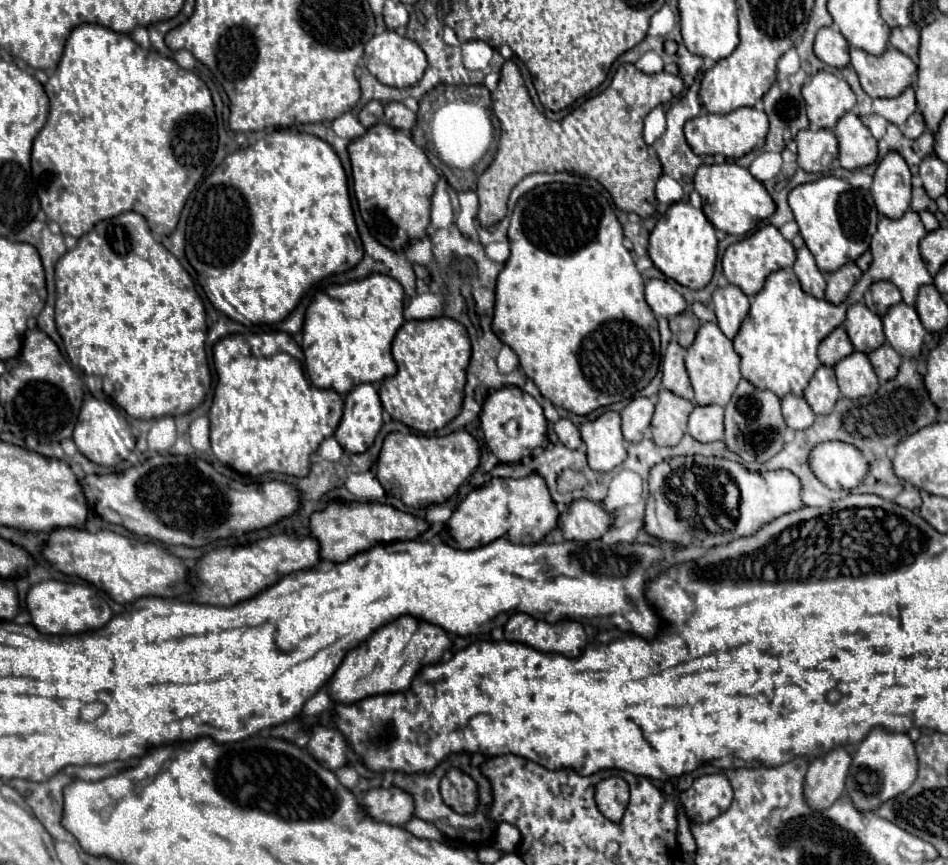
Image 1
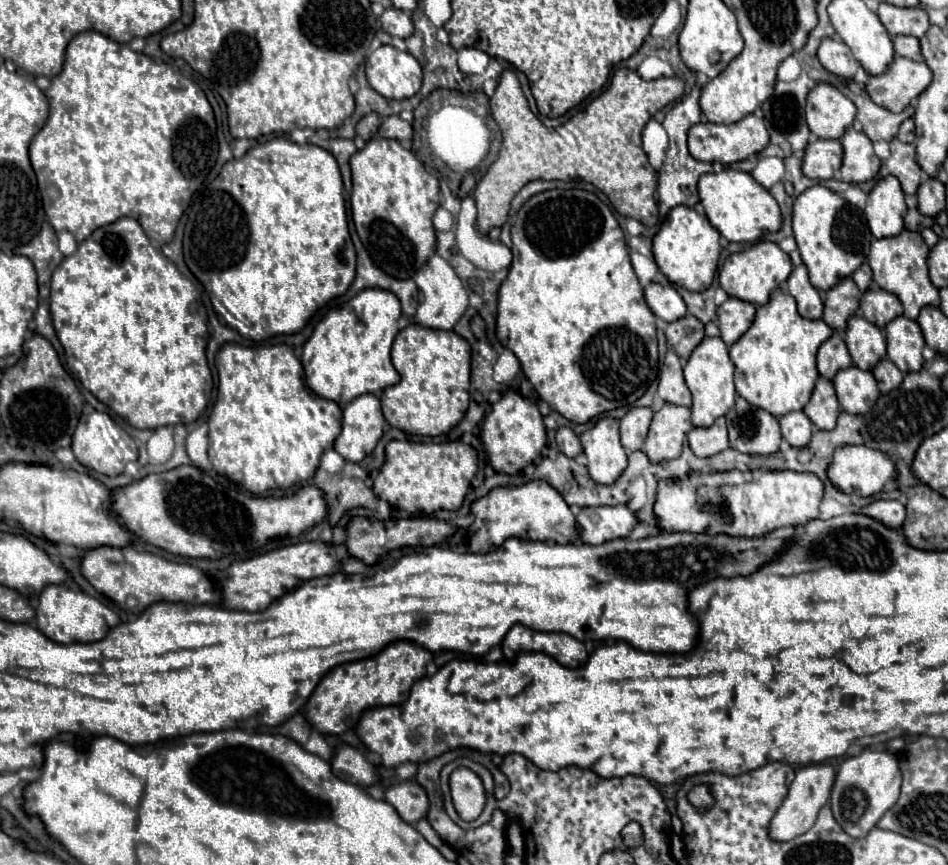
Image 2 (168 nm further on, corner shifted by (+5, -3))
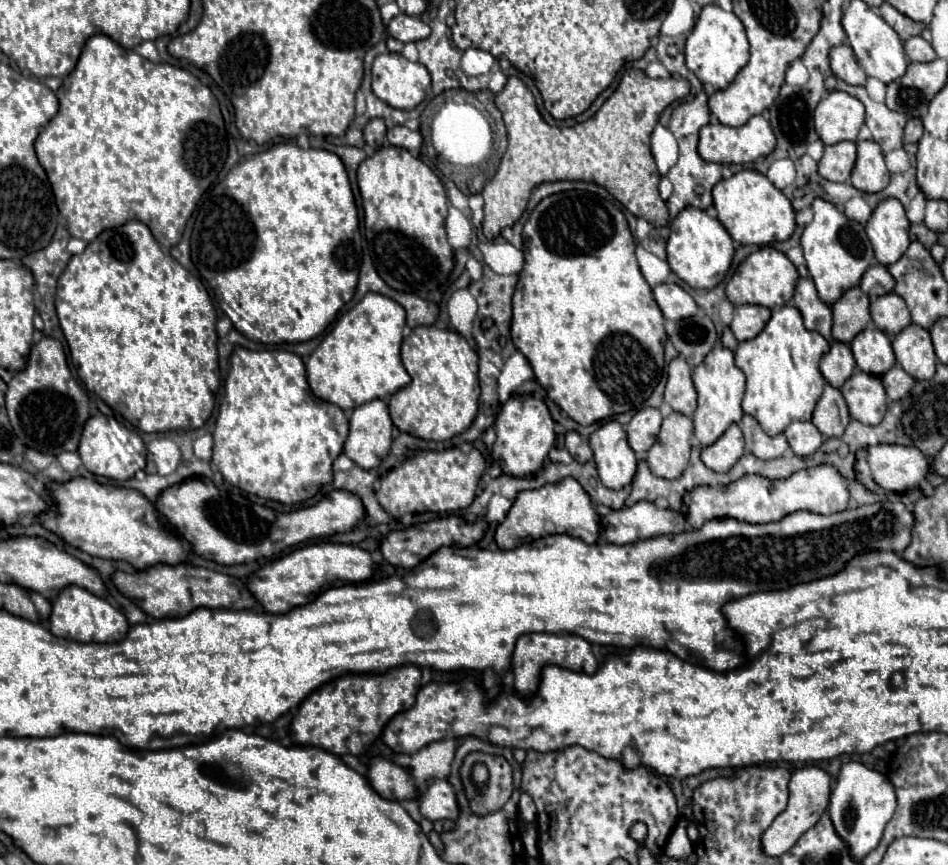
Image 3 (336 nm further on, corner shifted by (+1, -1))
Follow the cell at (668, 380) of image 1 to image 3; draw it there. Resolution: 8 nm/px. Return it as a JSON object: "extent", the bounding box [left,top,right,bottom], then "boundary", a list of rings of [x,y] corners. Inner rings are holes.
{"extent":[665,356,697,416],"boundary":[[[677,356],[669,364],[669,380],[665,386],[665,402],[679,414],[693,416],[697,408],[697,392],[691,380],[689,364]]]}

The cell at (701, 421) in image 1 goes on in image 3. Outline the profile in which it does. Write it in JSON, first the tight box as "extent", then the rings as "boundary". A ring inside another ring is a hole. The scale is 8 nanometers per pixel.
{"extent":[701,424,745,472],"boundary":[[[731,424],[727,432],[711,446],[701,450],[701,460],[715,472],[729,472],[733,464],[745,456],[743,432],[737,424]]]}

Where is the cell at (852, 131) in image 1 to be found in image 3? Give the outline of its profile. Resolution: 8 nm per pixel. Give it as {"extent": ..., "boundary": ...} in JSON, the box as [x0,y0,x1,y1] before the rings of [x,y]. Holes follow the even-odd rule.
{"extent":[851,142,889,194],"boundary":[[[857,142],[857,162],[851,172],[851,182],[859,192],[875,194],[887,188],[889,170],[877,142]]]}

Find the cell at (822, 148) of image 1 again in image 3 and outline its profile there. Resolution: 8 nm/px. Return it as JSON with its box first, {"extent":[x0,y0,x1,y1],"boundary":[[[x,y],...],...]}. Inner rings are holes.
{"extent":[819,142,857,182],"boundary":[[[839,142],[825,146],[825,154],[819,162],[819,174],[831,182],[847,182],[857,160],[855,142]]]}

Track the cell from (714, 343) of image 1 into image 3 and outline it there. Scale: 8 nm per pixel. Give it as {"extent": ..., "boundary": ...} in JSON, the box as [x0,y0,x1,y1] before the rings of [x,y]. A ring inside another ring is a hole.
{"extent":[693,344,745,448],"boundary":[[[719,344],[693,370],[693,384],[695,384],[695,390],[699,394],[699,406],[697,406],[695,416],[693,416],[695,438],[705,448],[705,446],[711,446],[733,422],[739,424],[739,420],[743,418],[741,400],[743,400],[743,392],[745,392],[745,374],[735,366],[733,352]]]}

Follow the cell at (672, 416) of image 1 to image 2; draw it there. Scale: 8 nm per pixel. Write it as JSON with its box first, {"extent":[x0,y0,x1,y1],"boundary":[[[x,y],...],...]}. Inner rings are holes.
{"extent":[643,402,691,462],"boundary":[[[665,402],[661,410],[655,412],[643,452],[651,462],[669,460],[679,456],[687,432],[691,430],[691,412],[685,406],[675,406]]]}

